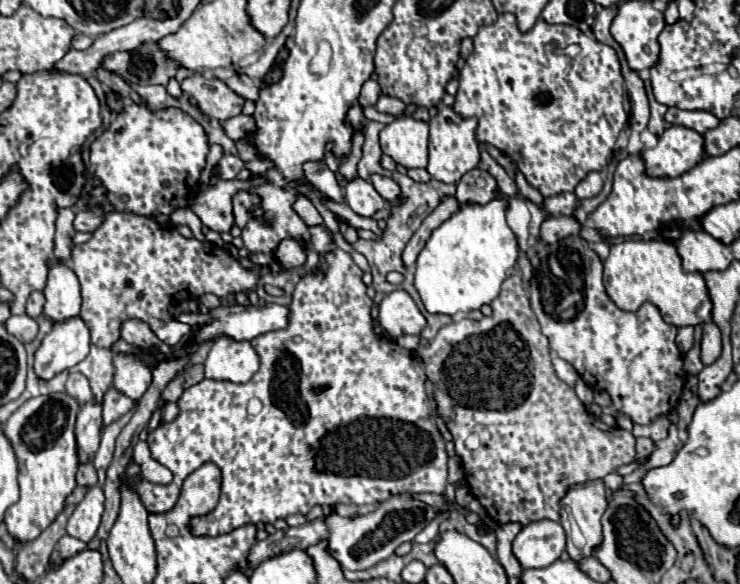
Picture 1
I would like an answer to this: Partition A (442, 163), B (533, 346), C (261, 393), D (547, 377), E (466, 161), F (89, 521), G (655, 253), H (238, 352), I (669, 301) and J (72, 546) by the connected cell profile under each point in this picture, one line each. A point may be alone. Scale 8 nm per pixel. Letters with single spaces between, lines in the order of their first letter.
A E
B D
C
F
G I
H
J

